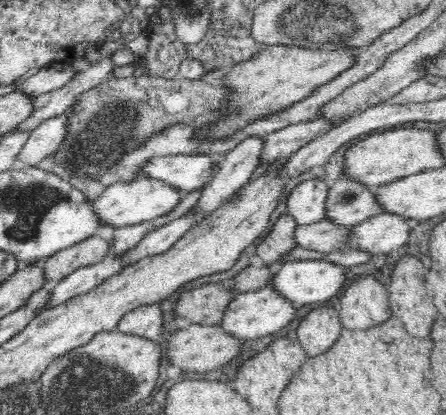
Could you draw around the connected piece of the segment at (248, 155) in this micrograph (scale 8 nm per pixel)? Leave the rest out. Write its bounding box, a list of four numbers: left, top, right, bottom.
[187,137,264,216]

